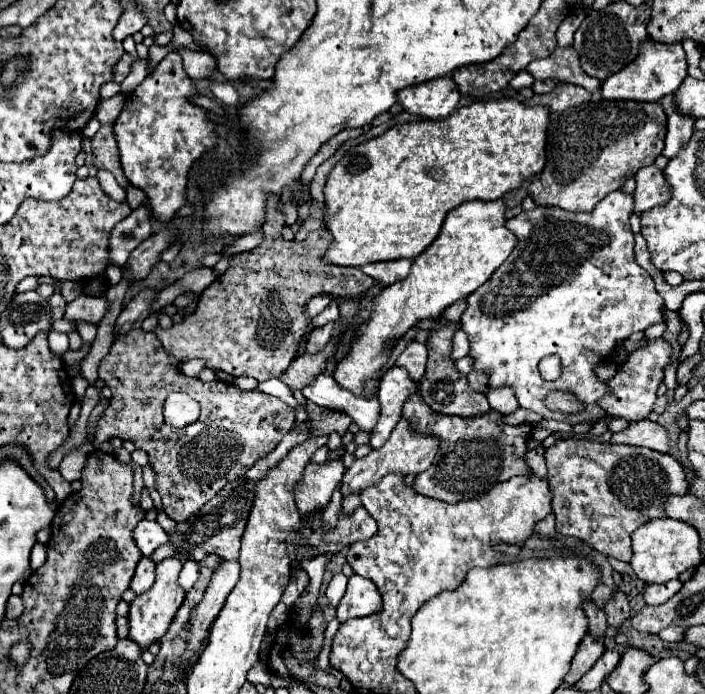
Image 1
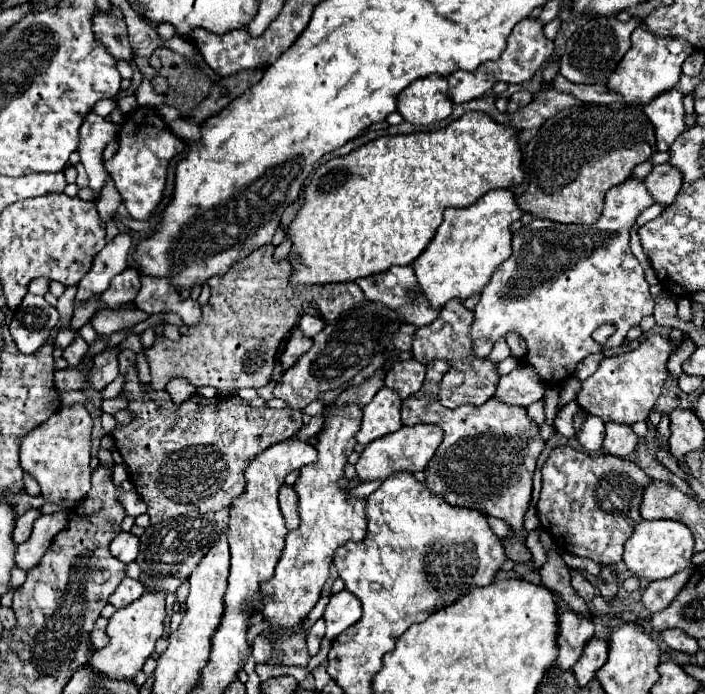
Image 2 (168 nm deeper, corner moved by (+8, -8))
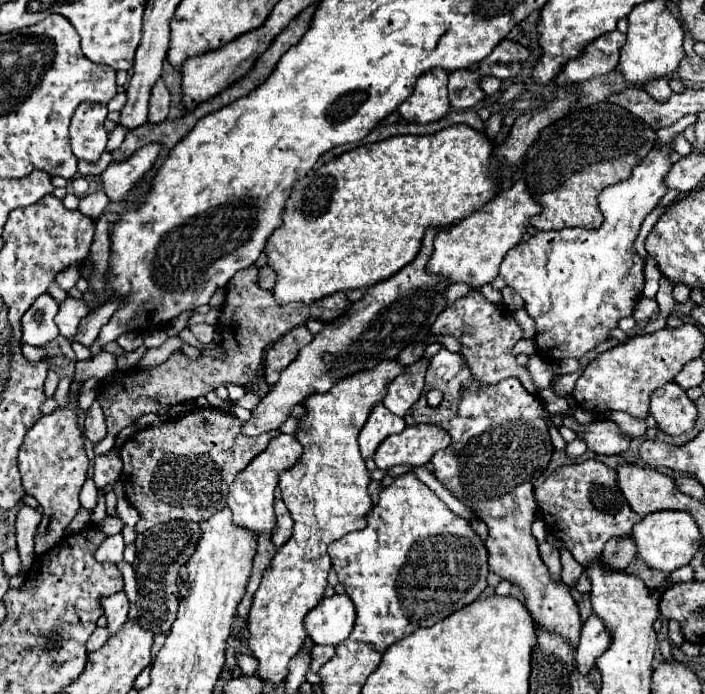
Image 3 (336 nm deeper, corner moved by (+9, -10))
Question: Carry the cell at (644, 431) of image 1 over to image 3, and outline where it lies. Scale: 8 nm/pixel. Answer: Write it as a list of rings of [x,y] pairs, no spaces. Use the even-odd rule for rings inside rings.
[[[564,418],[564,426],[580,434],[588,450],[596,454],[622,454],[630,446],[630,438],[612,420],[594,420],[588,426],[580,426],[572,418]]]

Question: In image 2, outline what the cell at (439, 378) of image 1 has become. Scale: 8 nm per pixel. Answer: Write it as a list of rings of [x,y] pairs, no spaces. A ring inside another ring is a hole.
[[[453,300],[453,304],[445,304],[445,308],[441,310],[439,318],[433,320],[427,326],[421,326],[415,330],[413,334],[413,356],[417,362],[421,364],[429,364],[431,360],[445,360],[451,364],[451,370],[445,374],[441,388],[439,388],[439,404],[443,404],[445,408],[459,408],[463,404],[485,404],[497,390],[499,384],[499,374],[497,374],[497,364],[487,360],[487,358],[477,358],[473,352],[473,340],[469,340],[469,328],[473,324],[473,310],[467,310],[463,306],[463,300]]]

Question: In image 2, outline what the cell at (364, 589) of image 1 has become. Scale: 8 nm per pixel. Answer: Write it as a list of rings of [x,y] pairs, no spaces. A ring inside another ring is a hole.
[[[347,590],[333,594],[323,620],[325,620],[325,638],[335,640],[345,628],[353,626],[361,618],[361,600]]]

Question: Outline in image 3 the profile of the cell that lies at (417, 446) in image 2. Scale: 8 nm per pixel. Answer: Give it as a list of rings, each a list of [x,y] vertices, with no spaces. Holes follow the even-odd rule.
[[[434,424],[406,426],[400,434],[388,436],[374,452],[374,462],[380,470],[392,466],[424,466],[430,458],[450,444],[444,428]]]

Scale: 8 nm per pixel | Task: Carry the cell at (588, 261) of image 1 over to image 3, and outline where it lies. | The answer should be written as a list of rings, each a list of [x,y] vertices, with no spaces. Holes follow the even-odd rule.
[[[672,146],[654,148],[650,154],[642,158],[630,178],[604,188],[600,196],[600,206],[604,214],[604,222],[598,230],[586,228],[562,228],[542,232],[538,230],[530,240],[514,246],[500,264],[500,276],[506,280],[506,286],[512,288],[524,300],[524,310],[534,318],[538,351],[545,354],[548,360],[560,362],[566,358],[582,358],[590,350],[598,348],[602,342],[610,340],[610,332],[618,328],[620,318],[628,318],[634,314],[634,306],[642,296],[644,288],[644,260],[634,252],[634,240],[638,236],[640,224],[644,218],[656,208],[660,198],[666,194],[664,174],[668,174],[672,162],[668,160]]]

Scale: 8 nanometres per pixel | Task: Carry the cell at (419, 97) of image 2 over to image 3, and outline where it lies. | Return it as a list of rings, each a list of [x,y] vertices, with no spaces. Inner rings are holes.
[[[436,70],[436,74],[424,74],[424,78],[418,78],[416,82],[412,98],[408,98],[398,112],[408,122],[416,124],[428,124],[444,118],[450,110],[446,86],[448,74],[444,74],[444,70]]]

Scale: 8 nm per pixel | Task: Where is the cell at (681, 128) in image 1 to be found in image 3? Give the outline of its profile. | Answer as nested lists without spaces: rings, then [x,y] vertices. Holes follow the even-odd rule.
[[[660,78],[656,82],[648,82],[648,86],[644,86],[644,90],[658,102],[666,102],[672,96],[672,90],[670,90],[666,78]]]

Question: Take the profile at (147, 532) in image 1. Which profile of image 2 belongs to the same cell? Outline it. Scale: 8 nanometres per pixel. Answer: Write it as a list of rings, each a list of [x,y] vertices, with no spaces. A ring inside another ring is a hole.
[[[119,532],[113,542],[109,544],[109,550],[111,554],[121,560],[123,564],[129,564],[137,558],[137,552],[139,552],[139,538],[129,534],[129,532]]]

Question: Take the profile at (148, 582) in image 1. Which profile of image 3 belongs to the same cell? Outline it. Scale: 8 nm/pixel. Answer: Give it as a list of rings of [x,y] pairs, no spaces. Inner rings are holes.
[[[118,592],[114,596],[102,598],[102,608],[106,610],[106,618],[108,618],[108,630],[110,634],[114,634],[116,628],[120,628],[124,624],[124,620],[128,618],[128,610],[130,610],[130,602],[126,598],[124,592]]]

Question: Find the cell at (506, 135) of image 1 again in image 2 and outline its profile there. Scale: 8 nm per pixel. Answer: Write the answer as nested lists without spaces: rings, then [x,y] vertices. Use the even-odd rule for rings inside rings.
[[[467,112],[463,114],[459,120],[451,122],[447,128],[435,130],[435,132],[415,132],[415,134],[397,134],[397,136],[381,136],[357,150],[353,150],[351,154],[343,156],[343,158],[331,158],[329,162],[321,164],[315,174],[311,184],[303,190],[303,204],[297,210],[297,216],[289,222],[287,228],[287,238],[291,240],[291,252],[287,256],[287,260],[291,262],[293,274],[289,276],[289,282],[293,286],[299,284],[331,284],[331,282],[355,282],[359,278],[365,276],[373,276],[373,274],[381,274],[385,270],[389,270],[391,266],[409,266],[417,260],[417,256],[429,246],[429,242],[433,240],[441,220],[443,220],[443,210],[449,206],[455,208],[467,208],[473,202],[477,202],[483,194],[487,194],[489,190],[505,190],[511,186],[519,186],[523,182],[523,170],[521,170],[521,148],[515,140],[515,130],[507,128],[503,124],[493,122],[487,114],[483,112]]]

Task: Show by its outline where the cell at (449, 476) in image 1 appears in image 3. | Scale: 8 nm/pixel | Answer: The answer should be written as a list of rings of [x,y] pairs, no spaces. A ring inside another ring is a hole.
[[[440,348],[426,370],[424,392],[404,420],[406,424],[430,422],[448,430],[452,436],[450,446],[432,456],[434,476],[488,524],[490,534],[484,544],[490,554],[490,570],[522,588],[526,608],[540,628],[560,634],[572,648],[576,648],[584,624],[578,604],[566,584],[552,584],[548,568],[538,554],[538,544],[530,534],[536,508],[532,476],[536,480],[542,474],[554,452],[544,414],[540,400],[528,394],[518,378],[506,378],[496,386],[478,388],[464,356]],[[434,388],[444,394],[438,408],[430,408],[426,402],[426,394]],[[462,388],[468,388],[468,392],[458,398]]]

